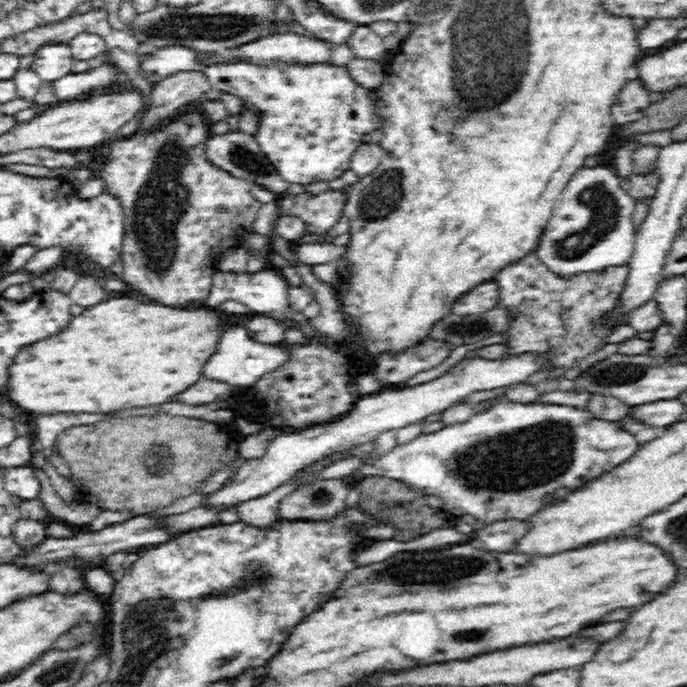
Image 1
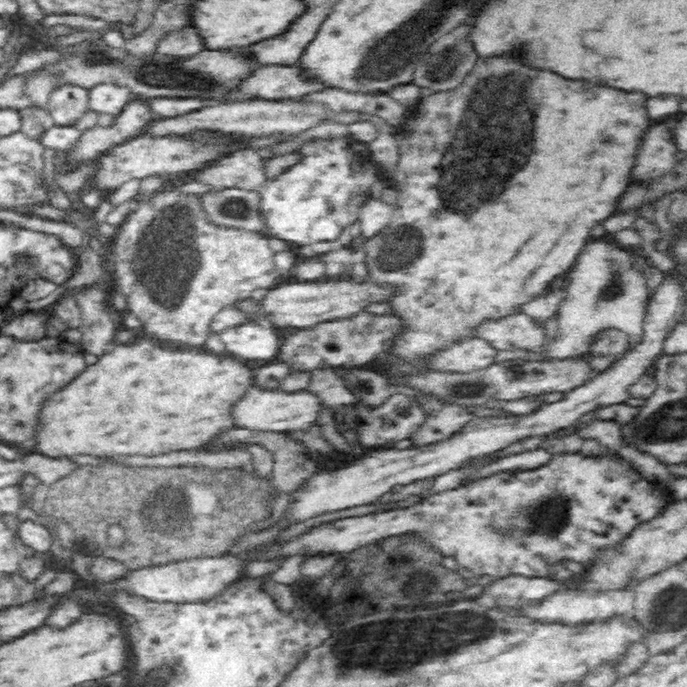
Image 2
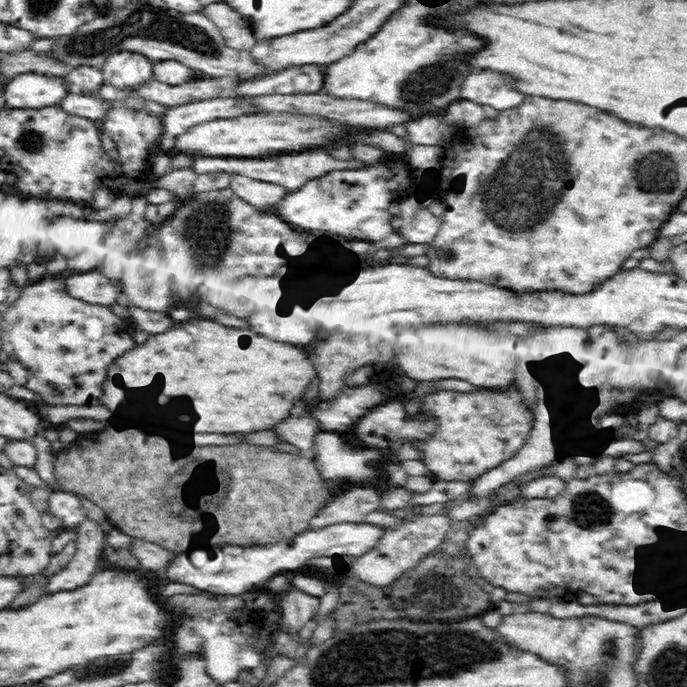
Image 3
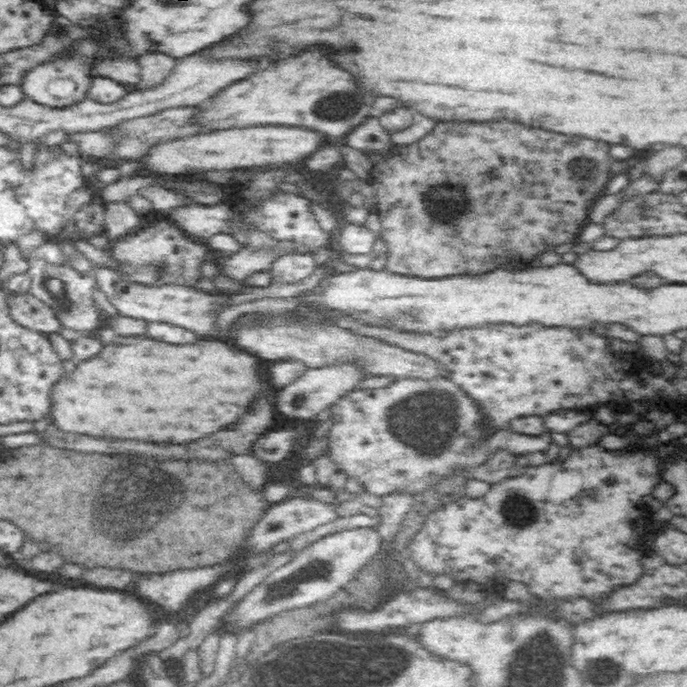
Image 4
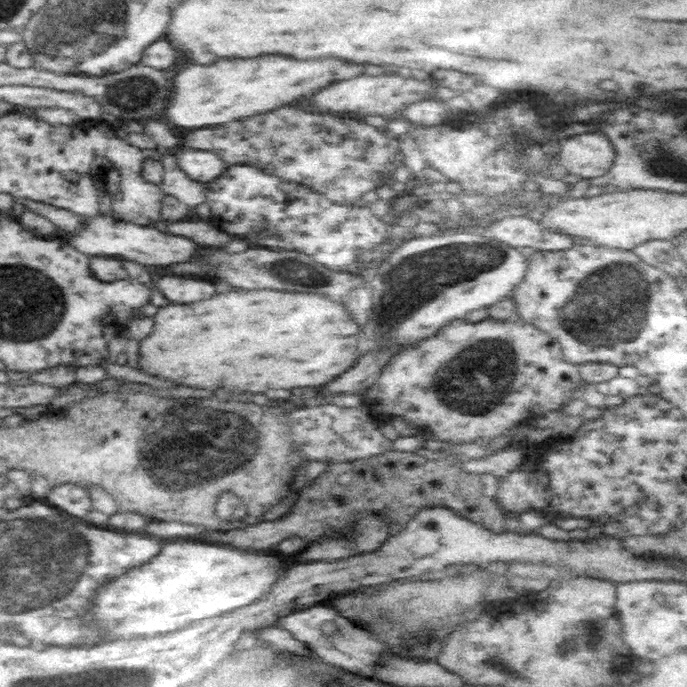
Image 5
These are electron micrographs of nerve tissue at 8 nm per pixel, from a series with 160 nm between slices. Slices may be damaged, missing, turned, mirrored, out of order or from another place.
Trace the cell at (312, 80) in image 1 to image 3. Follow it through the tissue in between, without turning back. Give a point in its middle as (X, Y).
(355, 204)

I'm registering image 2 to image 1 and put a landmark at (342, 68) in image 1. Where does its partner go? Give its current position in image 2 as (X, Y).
(353, 124)

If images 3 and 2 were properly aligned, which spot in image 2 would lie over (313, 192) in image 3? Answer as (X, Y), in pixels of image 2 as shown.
(270, 200)

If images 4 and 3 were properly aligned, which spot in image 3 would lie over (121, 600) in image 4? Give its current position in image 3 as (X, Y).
(189, 583)

